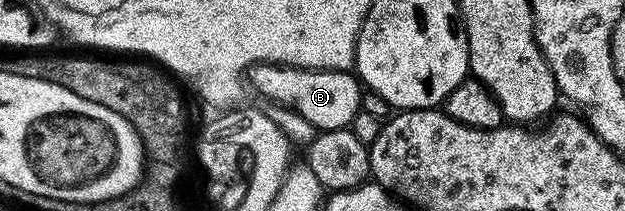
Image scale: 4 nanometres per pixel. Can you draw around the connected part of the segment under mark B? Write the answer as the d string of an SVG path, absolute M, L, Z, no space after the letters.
M255 64L249 69L247 73L247 79L249 84L262 96L265 100L270 100L271 103L277 104L273 106L280 106L285 110L292 110L297 113L298 116L302 116L314 130L320 130L323 132L330 132L331 130L339 130L340 128L349 128L352 125L355 114L361 111L361 94L363 91L363 85L356 75L352 71L348 72L336 72L335 70L327 70L326 68L290 68L288 64Z

